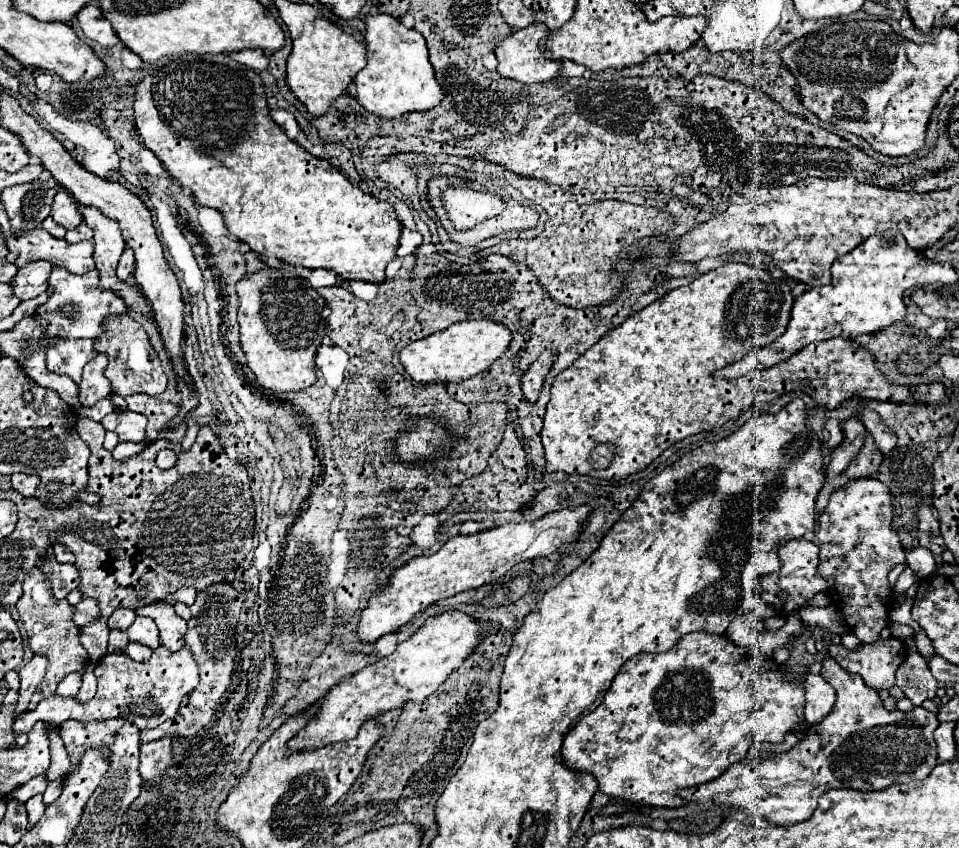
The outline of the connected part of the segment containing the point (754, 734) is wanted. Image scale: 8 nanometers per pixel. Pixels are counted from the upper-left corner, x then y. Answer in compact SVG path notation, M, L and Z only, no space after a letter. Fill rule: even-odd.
M691 632L691 634L687 634L687 636L685 636L685 638L681 638L681 642L677 642L677 646L675 646L675 648L671 648L671 650L669 650L669 652L663 652L663 654L639 654L639 656L633 656L633 658L629 658L629 660L627 660L627 662L625 662L625 664L623 664L623 666L621 666L621 670L619 670L619 674L617 674L617 676L615 676L615 680L613 680L613 684L611 684L611 688L609 688L609 690L607 690L607 694L605 694L605 698L603 698L603 702L601 702L601 704L599 704L599 706L597 706L597 708L595 708L595 710L593 710L593 712L589 712L589 714L585 714L585 716L583 716L583 718L581 718L581 720L579 720L579 722L577 722L577 724L575 724L575 726L573 726L573 728L571 728L571 732L569 732L569 734L567 734L567 736L565 736L565 740L563 740L563 748L561 748L561 752L563 752L563 758L565 758L565 764L567 764L567 766L571 766L571 768L573 768L573 770L585 770L585 772L591 772L591 774L593 774L593 776L595 776L595 778L597 778L597 782L599 782L599 792L603 792L603 794L607 794L607 796L611 796L611 798L621 798L621 800L627 800L627 802L631 802L631 804L641 804L641 806L659 806L659 808L681 808L681 806L685 806L685 800L683 800L683 798L681 798L681 796L679 796L679 790L683 790L683 788L693 788L693 786L699 786L699 784L705 784L705 782L711 782L711 780L715 780L715 778L717 778L717 776L721 776L721 774L723 774L723 772L725 772L725 770L727 770L727 768L729 768L729 766L731 766L731 764L735 764L735 762L739 762L739 760L743 760L743 758L745 758L745 754L747 754L747 750L749 750L749 748L751 748L751 744L755 744L755 742L783 742L783 738L785 738L785 734L787 734L787 732L789 732L789 730L795 730L795 728L797 728L797 726L799 726L799 724L801 724L801 722L803 722L803 720L805 720L805 718L803 718L803 706L805 706L805 694L803 694L803 676L805 676L805 674L807 674L807 668L805 668L805 666L797 666L797 668L787 668L787 670L785 670L785 668L783 668L783 666L777 666L777 664L775 664L775 662L773 662L773 660L771 660L771 658L767 658L767 656L763 656L763 654L759 654L759 652L757 652L757 654L755 654L755 652L747 652L747 650L745 650L745 648L739 648L739 646L735 646L735 644L733 644L733 642L729 642L729 640L727 640L727 638L725 638L725 636L715 636L715 634L707 634L707 632ZM787 670L793 670L793 672L797 672L797 674L799 674L799 684L791 684L791 682L787 682L787 680L785 680L785 676L783 676L783 674L785 674L785 672L787 672Z

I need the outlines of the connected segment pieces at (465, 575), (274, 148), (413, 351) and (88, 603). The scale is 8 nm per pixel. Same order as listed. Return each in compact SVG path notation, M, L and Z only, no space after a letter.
M589 504L555 510L545 514L533 522L511 522L499 528L483 530L477 534L457 534L449 538L441 550L433 556L417 556L409 560L405 566L397 568L389 580L385 590L379 590L369 600L367 608L361 612L361 620L357 626L357 636L363 642L373 642L383 634L395 632L403 624L407 624L417 612L425 610L427 606L451 598L457 592L479 588L483 584L497 582L505 576L515 564L523 560L535 560L539 556L549 556L563 544L573 542L581 532L587 516L591 514Z
M225 54L175 60L137 84L133 110L135 126L145 146L167 170L179 170L179 184L189 188L201 206L219 210L227 230L249 244L253 252L279 258L291 266L333 270L343 280L383 282L385 266L395 258L401 238L401 224L393 206L365 194L327 160L311 156L297 142L289 140L285 130L269 116L265 86L259 74Z
M481 318L463 320L449 328L435 332L423 340L415 340L399 352L399 360L407 374L415 382L463 382L483 370L487 370L497 358L501 358L511 342L511 330L505 324Z
M83 598L79 604L75 604L75 614L73 622L78 627L97 622L101 618L101 608L97 606L97 600L93 598Z

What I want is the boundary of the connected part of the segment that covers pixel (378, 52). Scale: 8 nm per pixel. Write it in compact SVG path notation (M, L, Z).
M377 14L367 18L365 42L367 66L355 76L355 98L367 112L379 118L399 118L407 112L431 110L441 102L443 90L435 80L425 40L417 30L405 28L389 14Z

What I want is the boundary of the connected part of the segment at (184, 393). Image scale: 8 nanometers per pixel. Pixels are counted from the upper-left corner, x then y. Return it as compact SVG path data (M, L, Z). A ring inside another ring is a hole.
M177 384L177 388L179 388L179 392L181 392L181 398L183 398L183 406L181 406L181 412L175 417L175 420L171 424L169 424L169 428L173 428L173 426L177 426L181 420L185 418L185 414L191 410L191 408L195 408L197 404L199 404L199 400L197 400L197 392L195 390L191 390L187 384Z

